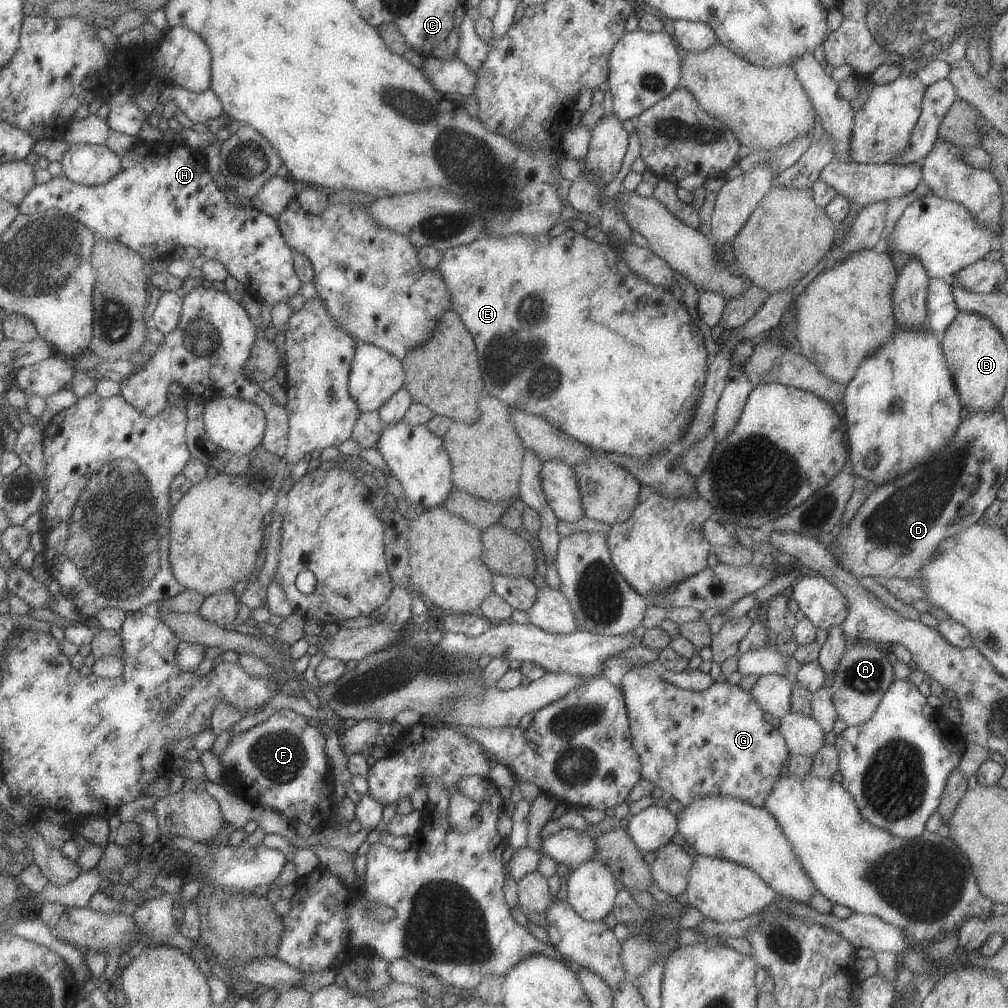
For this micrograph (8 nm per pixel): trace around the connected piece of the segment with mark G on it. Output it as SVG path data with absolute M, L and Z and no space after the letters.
M655 663L645 664L633 668L625 674L621 674L619 683L617 684L617 686L623 690L624 704L627 708L627 716L632 736L631 742L633 748L635 748L635 752L639 754L639 760L641 761L641 778L653 784L654 788L661 789L664 797L675 799L680 805L683 805L683 807L689 805L695 797L706 795L728 795L733 799L744 801L749 805L761 807L764 804L765 798L769 795L775 780L779 774L785 771L785 763L788 760L789 752L780 733L763 720L763 712L750 696L750 693L742 690L738 685L728 684L721 678L715 680L706 690L689 691L672 686L670 683L663 681L658 674L659 669Z

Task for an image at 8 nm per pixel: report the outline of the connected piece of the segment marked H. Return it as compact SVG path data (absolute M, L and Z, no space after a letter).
M165 139L161 145L152 145L151 143L139 140L138 144L123 158L122 166L123 169L121 172L119 172L115 178L105 185L81 185L68 180L64 175L61 177L55 177L46 184L37 185L36 188L33 188L32 192L29 192L29 195L25 198L25 201L18 206L20 214L31 215L43 213L49 211L50 209L61 210L62 212L75 216L90 230L93 230L95 236L97 237L96 241L104 239L107 241L116 241L125 244L126 246L133 248L136 252L139 252L141 257L145 258L145 260L153 260L155 258L161 259L161 257L169 254L169 252L172 252L174 248L177 249L179 246L185 246L186 248L189 248L190 246L194 247L199 250L200 255L207 257L207 259L219 261L225 265L228 273L245 285L250 294L256 296L261 301L267 302L271 306L281 301L287 303L293 294L299 293L303 282L300 280L300 276L296 272L296 265L294 264L294 249L286 241L278 220L267 215L265 212L260 212L259 210L254 209L251 206L241 207L237 203L229 202L229 200L227 200L227 194L225 194L225 192L217 186L215 178L211 176L211 172L209 171L213 167L208 163L208 159L206 159L204 152L193 150L188 146L183 146L183 144L175 144L174 141L169 139Z

